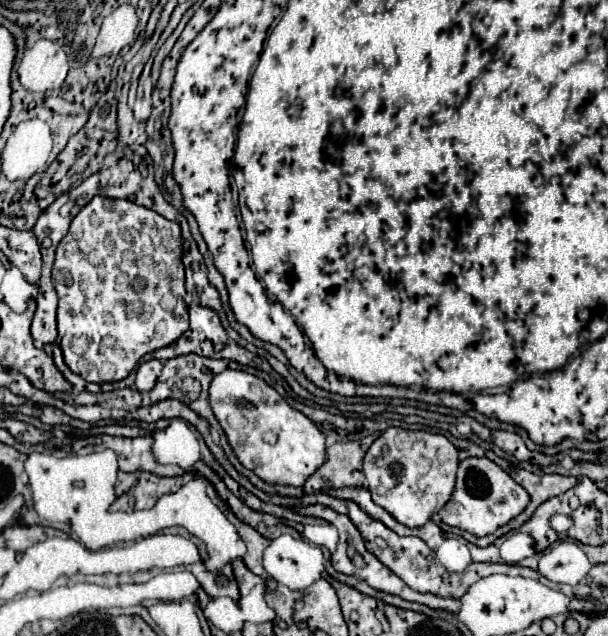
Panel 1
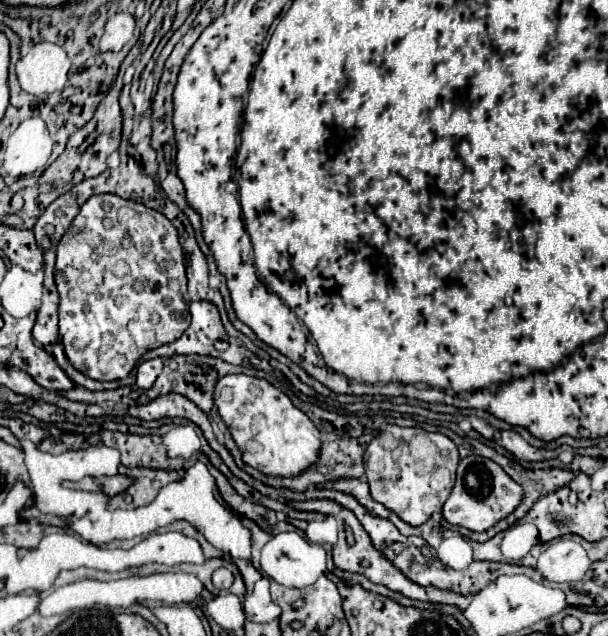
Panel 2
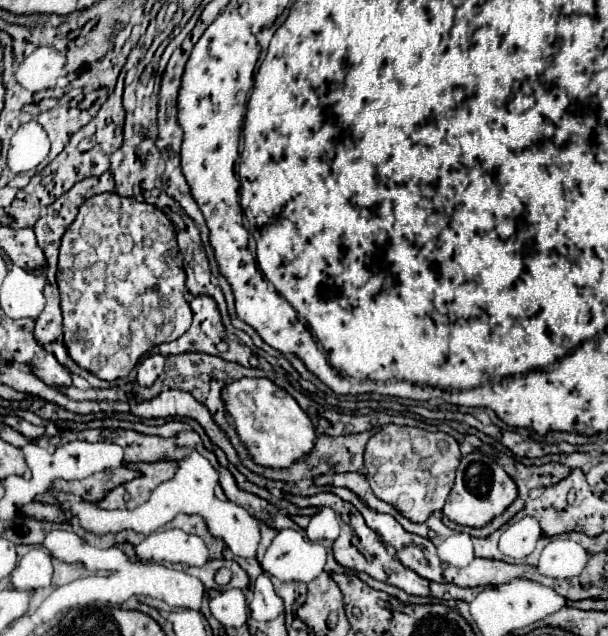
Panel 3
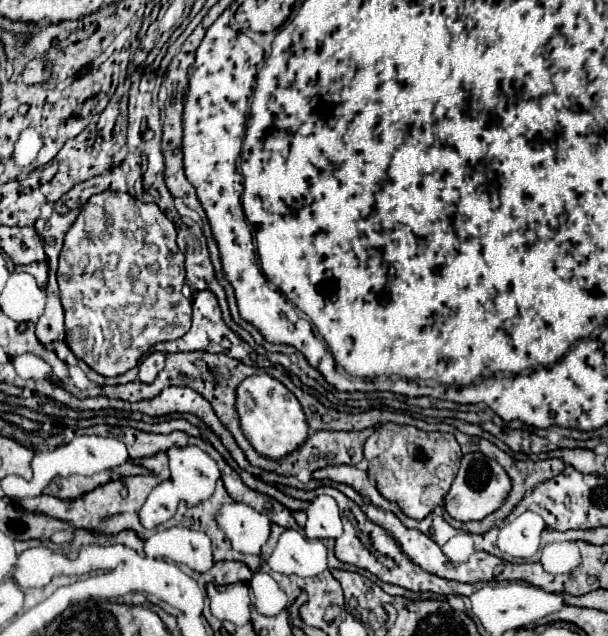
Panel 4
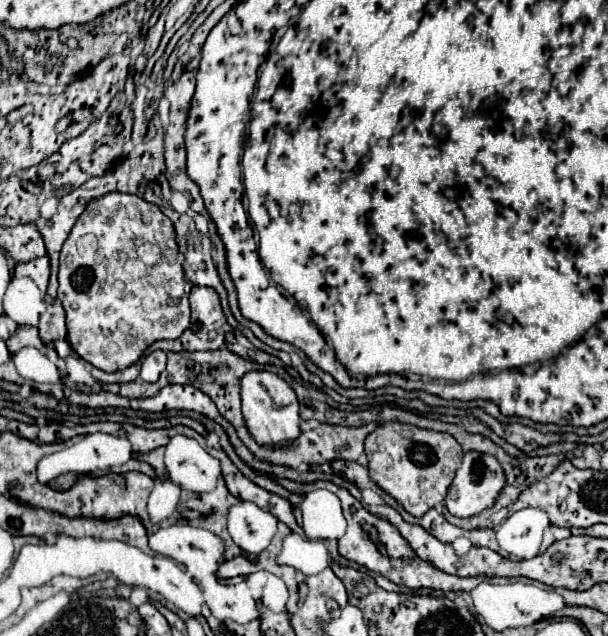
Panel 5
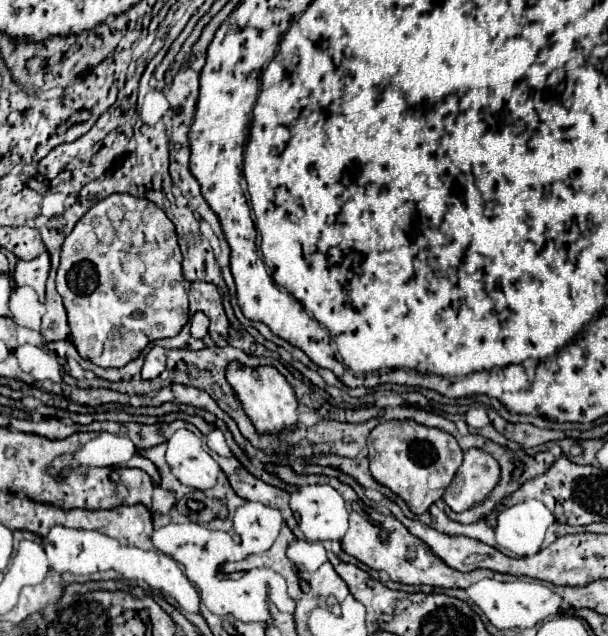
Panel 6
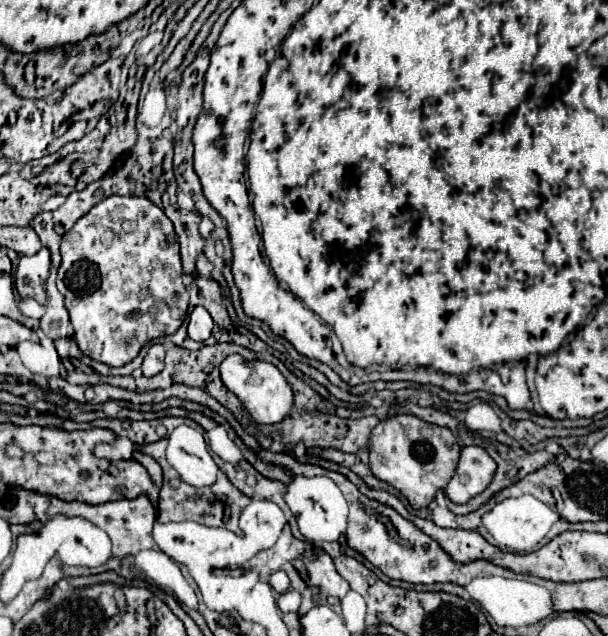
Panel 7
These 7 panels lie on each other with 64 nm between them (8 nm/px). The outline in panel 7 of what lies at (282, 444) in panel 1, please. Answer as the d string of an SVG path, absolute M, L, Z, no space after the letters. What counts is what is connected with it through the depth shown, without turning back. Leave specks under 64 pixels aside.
M232 354L222 362L220 374L222 374L224 386L240 398L240 402L250 412L256 424L278 424L280 420L292 414L292 408L294 408L292 388L288 386L286 378L280 374L280 370L274 364L260 362L260 360L248 362L242 356Z

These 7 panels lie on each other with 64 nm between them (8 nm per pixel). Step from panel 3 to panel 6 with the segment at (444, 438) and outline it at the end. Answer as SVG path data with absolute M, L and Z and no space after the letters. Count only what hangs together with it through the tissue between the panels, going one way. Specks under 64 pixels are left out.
M380 420L368 436L368 460L374 480L390 488L408 504L410 512L420 516L442 498L452 482L462 464L462 448L452 434L438 428L428 428L414 420Z

